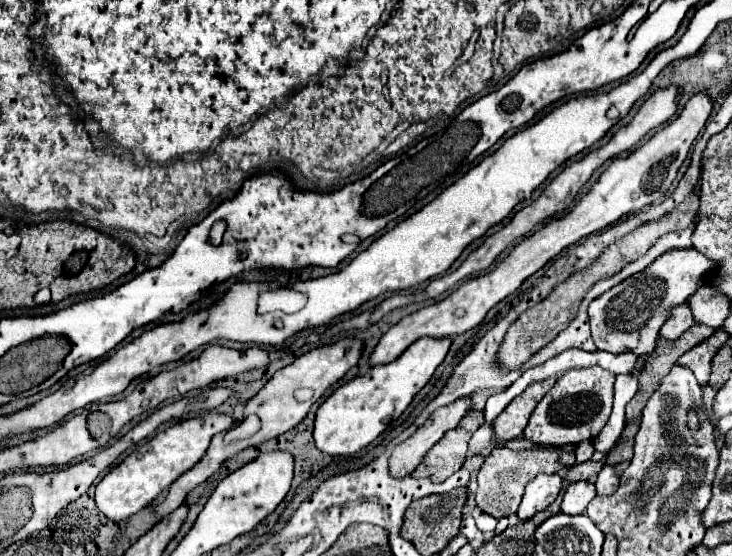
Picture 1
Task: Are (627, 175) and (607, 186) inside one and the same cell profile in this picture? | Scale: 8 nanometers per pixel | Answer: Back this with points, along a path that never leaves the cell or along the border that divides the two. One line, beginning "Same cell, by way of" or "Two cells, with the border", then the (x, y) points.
Same cell, by way of (617, 176)

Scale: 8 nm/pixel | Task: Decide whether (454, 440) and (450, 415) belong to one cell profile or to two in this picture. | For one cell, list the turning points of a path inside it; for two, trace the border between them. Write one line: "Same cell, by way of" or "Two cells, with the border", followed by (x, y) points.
Two cells, with the border (429, 452), (430, 448), (433, 448), (434, 444), (437, 444), (442, 439), (442, 436), (445, 436), (446, 432), (457, 428), (460, 420), (470, 411)

